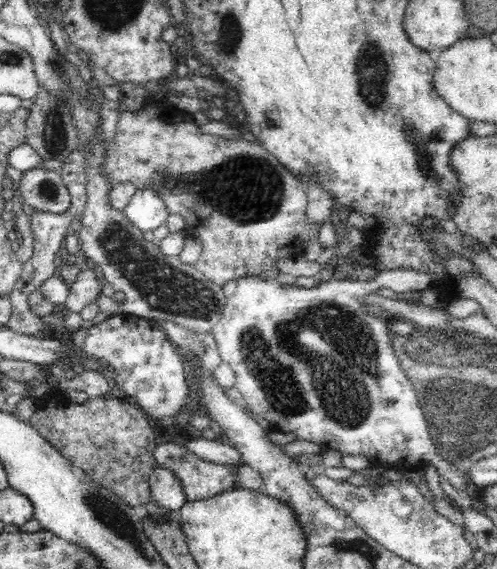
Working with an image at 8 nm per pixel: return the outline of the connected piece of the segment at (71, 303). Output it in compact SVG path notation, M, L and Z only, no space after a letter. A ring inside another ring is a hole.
M88 265L80 271L78 278L69 288L69 295L64 302L65 310L79 314L85 306L88 306L97 298L104 283L100 283L100 271L95 265Z

